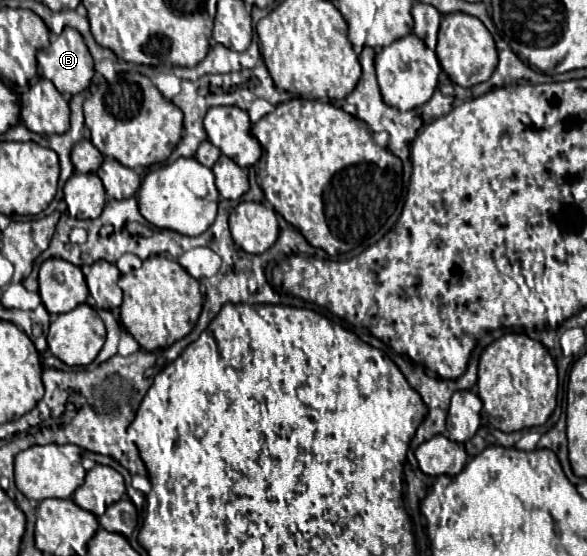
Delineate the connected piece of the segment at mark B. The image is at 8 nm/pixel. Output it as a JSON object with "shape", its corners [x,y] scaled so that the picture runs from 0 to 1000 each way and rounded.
{"shape":[[[107,52],[87,81],[63,95],[70,135],[83,142],[101,167],[121,174],[152,156],[158,138],[158,103],[131,52]]]}

